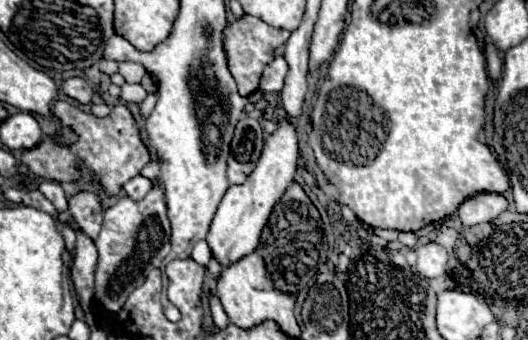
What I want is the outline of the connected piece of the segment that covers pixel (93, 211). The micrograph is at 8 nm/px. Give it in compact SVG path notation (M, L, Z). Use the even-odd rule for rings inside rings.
M82 191L68 199L68 211L60 215L60 221L66 223L72 219L78 229L82 229L88 237L96 239L102 225L102 205L94 193Z

